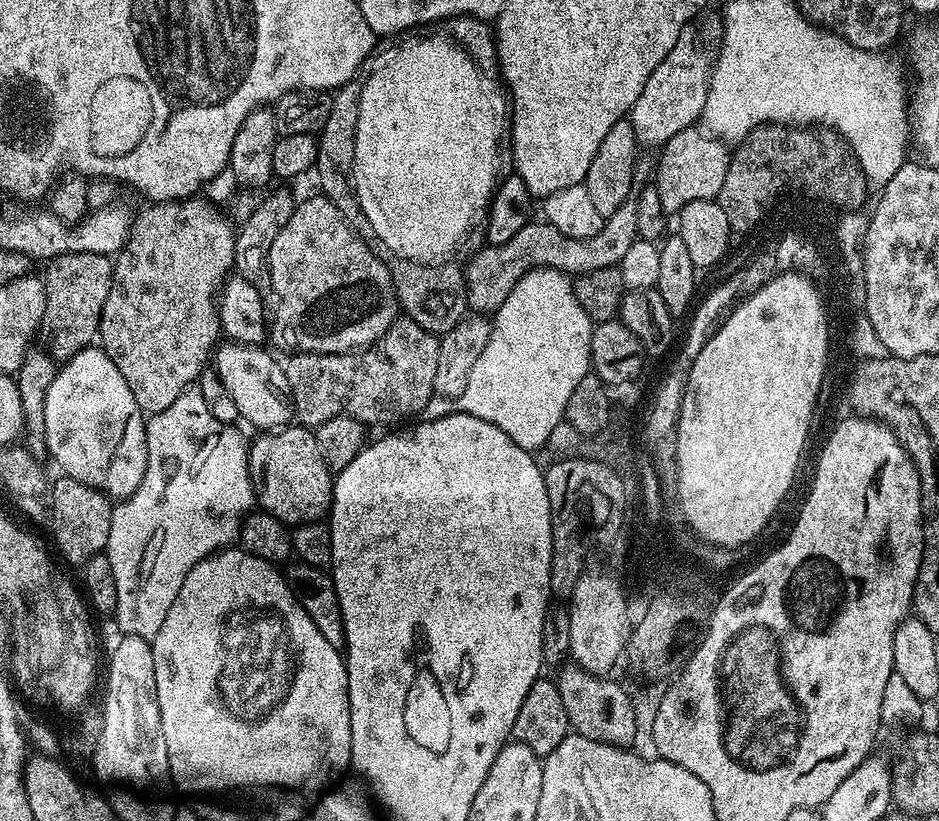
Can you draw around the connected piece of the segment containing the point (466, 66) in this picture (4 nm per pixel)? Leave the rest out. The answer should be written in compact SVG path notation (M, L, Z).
M450 37L416 40L406 45L399 42L389 44L392 44L389 48L382 49L383 47L381 47L379 50L373 51L372 55L365 60L364 65L357 70L355 78L345 83L348 88L356 88L356 112L352 112L352 120L356 120L356 128L352 128L352 160L348 160L348 176L344 176L344 180L348 180L348 196L352 196L352 204L356 204L356 212L351 212L347 219L354 225L357 233L368 241L369 250L386 265L390 270L390 274L396 272L396 268L400 268L400 264L412 264L412 268L428 268L428 272L444 272L444 268L456 268L456 272L464 272L464 265L472 259L473 254L480 251L485 243L485 225L488 223L488 209L491 206L493 193L506 172L504 170L506 152L505 149L504 152L500 149L500 143L503 140L505 143L506 137L510 132L510 100L504 88L496 89L493 83L489 83L488 79L485 79L485 76L482 75L482 70L478 70L478 66L471 64L464 52L457 51L457 41L452 40Z

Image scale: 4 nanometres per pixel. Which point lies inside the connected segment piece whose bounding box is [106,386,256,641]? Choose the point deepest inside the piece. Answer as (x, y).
(197, 488)

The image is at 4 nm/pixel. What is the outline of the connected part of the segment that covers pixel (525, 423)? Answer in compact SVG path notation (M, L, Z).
M532 268L516 283L514 290L510 290L506 302L502 302L500 309L494 313L491 326L490 342L486 342L486 350L482 350L478 362L474 362L474 370L470 370L470 378L466 382L466 390L462 395L455 397L455 411L465 412L474 418L482 418L482 422L490 422L494 426L498 426L498 430L502 430L502 434L509 436L518 446L522 446L530 453L535 453L537 451L536 448L542 447L555 434L556 427L560 423L562 425L565 423L564 411L570 402L570 394L574 394L574 386L578 386L578 382L582 382L582 378L586 378L590 374L592 366L590 338L592 337L594 321L586 314L586 310L582 310L582 306L578 302L573 277L566 272L559 272L553 268Z

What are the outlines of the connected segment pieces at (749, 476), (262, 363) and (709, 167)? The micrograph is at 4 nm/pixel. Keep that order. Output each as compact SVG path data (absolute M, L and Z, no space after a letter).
M791 270L773 275L756 292L745 295L740 303L725 315L722 323L706 342L706 346L702 346L684 387L684 401L681 404L680 421L677 424L677 494L682 498L678 508L682 514L684 511L683 523L701 541L722 547L751 545L751 540L767 526L768 519L775 514L776 507L793 491L794 487L788 480L792 480L792 464L796 464L796 452L800 452L800 440L804 440L804 424L808 424L808 408L812 408L812 396L816 396L816 384L820 384L820 368L824 368L825 332L826 314L820 288L808 276Z
M221 343L214 352L214 372L226 386L230 398L234 398L234 406L238 406L243 423L253 424L256 430L275 430L285 427L293 419L294 413L284 364L264 350L255 344Z
M696 126L674 134L670 142L662 145L658 155L660 161L656 168L654 164L654 186L658 190L658 198L662 198L662 206L670 214L679 214L690 202L716 200L722 190L722 182L726 182L726 170L730 170L732 161L732 152L725 141Z

